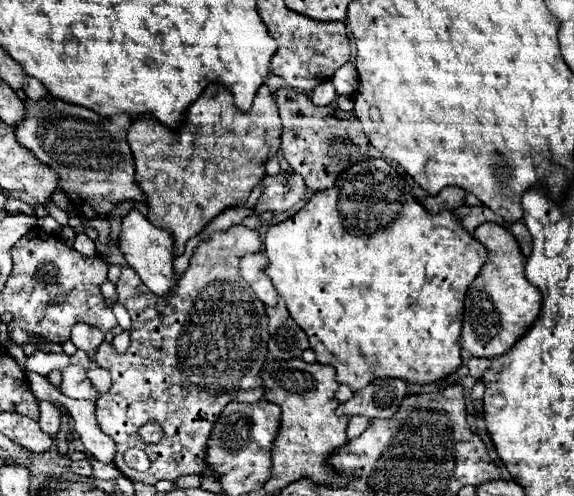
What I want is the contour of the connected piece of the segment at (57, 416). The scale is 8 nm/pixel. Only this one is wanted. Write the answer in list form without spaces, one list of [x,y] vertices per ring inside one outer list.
[[[41,400],[39,402],[39,426],[41,426],[41,430],[45,432],[45,434],[49,434],[49,436],[57,436],[57,432],[59,432],[59,422],[61,422],[61,412],[51,404],[51,402],[45,402],[45,400]]]

